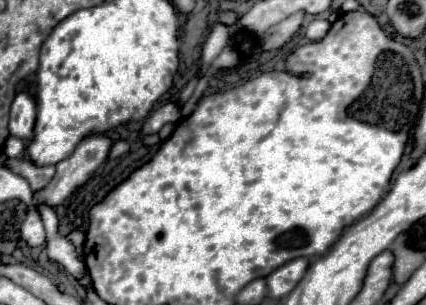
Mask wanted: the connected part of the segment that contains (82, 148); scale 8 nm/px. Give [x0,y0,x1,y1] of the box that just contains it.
[35,134,111,206]

